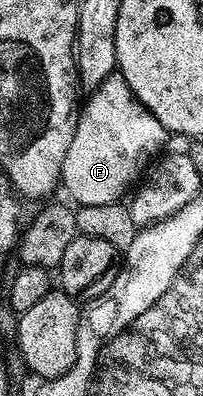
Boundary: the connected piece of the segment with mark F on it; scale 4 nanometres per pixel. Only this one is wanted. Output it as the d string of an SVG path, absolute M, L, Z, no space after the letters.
M118 71L111 73L87 96L88 102L83 102L77 116L77 134L74 135L70 151L66 152L65 165L61 169L62 186L76 200L77 206L120 201L123 193L127 194L137 184L136 176L141 172L140 177L153 164L154 159L161 156L160 148L164 140L170 137L162 123L158 123L158 119L154 119L152 112L134 95L134 91L130 91L126 79Z

